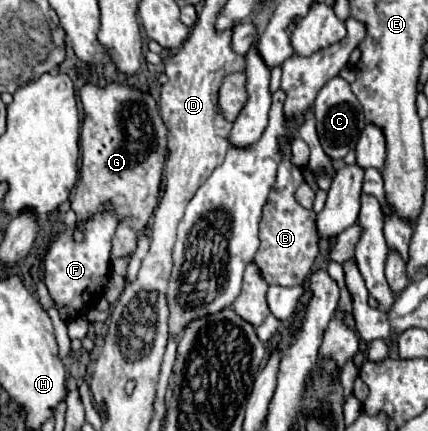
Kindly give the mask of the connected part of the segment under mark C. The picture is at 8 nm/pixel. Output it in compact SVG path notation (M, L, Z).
M340 76L330 78L318 92L316 102L314 102L314 116L316 116L316 130L318 130L320 144L334 162L340 162L350 152L350 148L356 146L358 136L362 128L366 126L364 112L362 112L358 98L354 96L350 84Z

